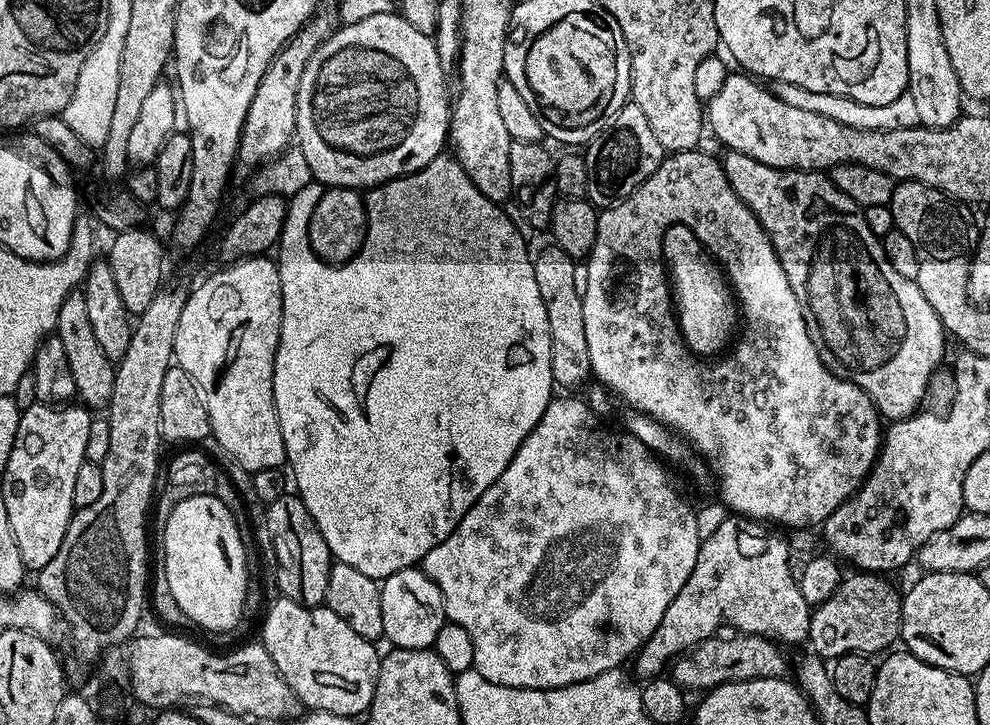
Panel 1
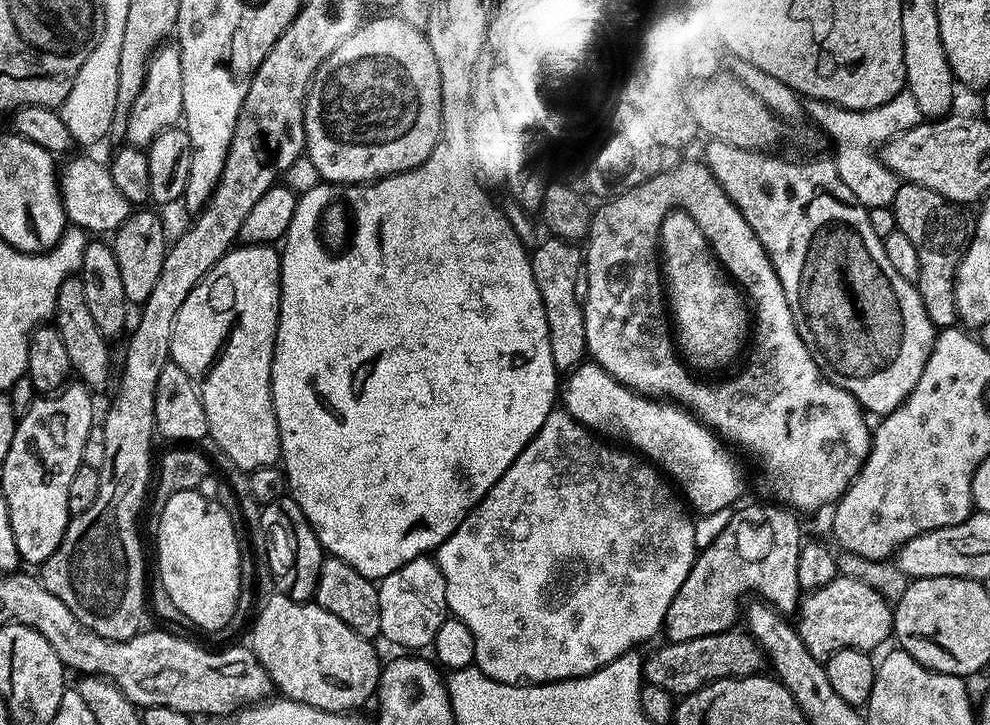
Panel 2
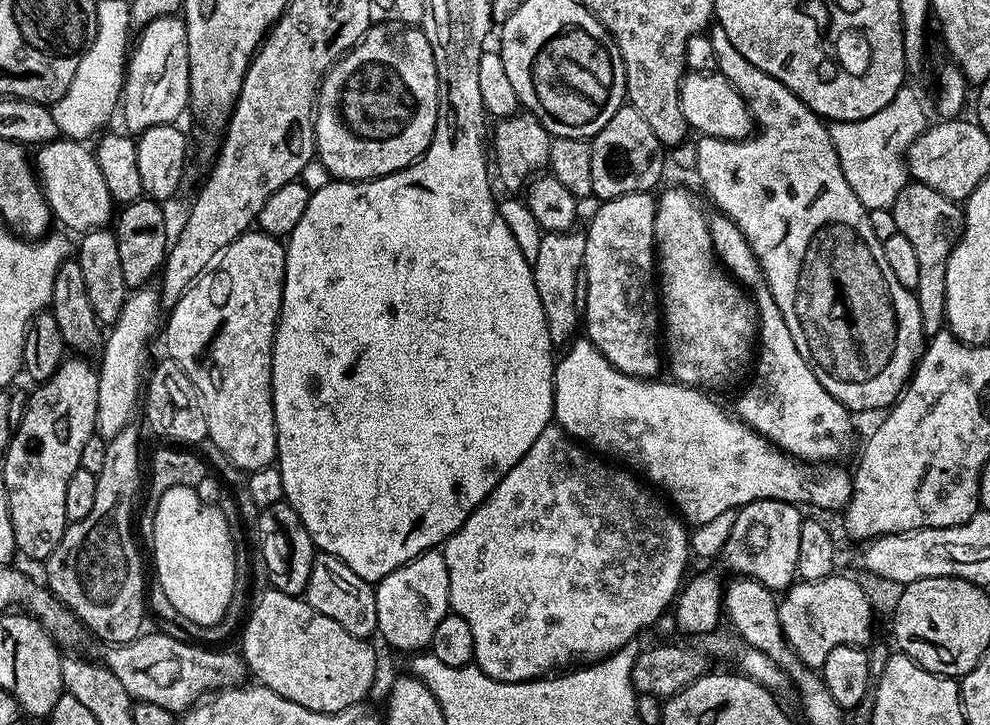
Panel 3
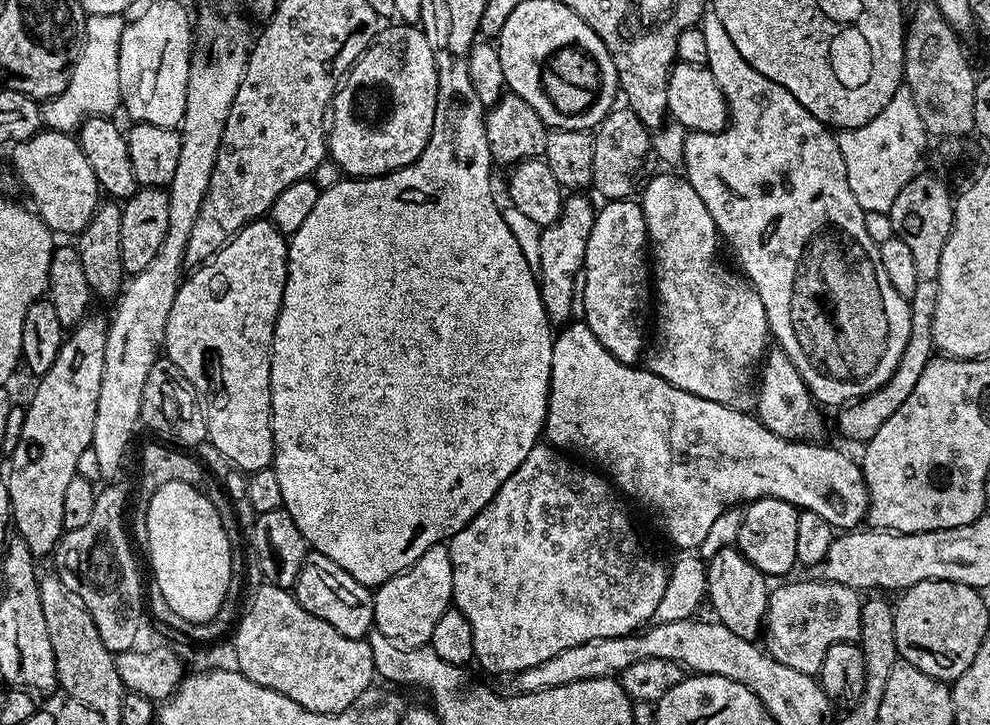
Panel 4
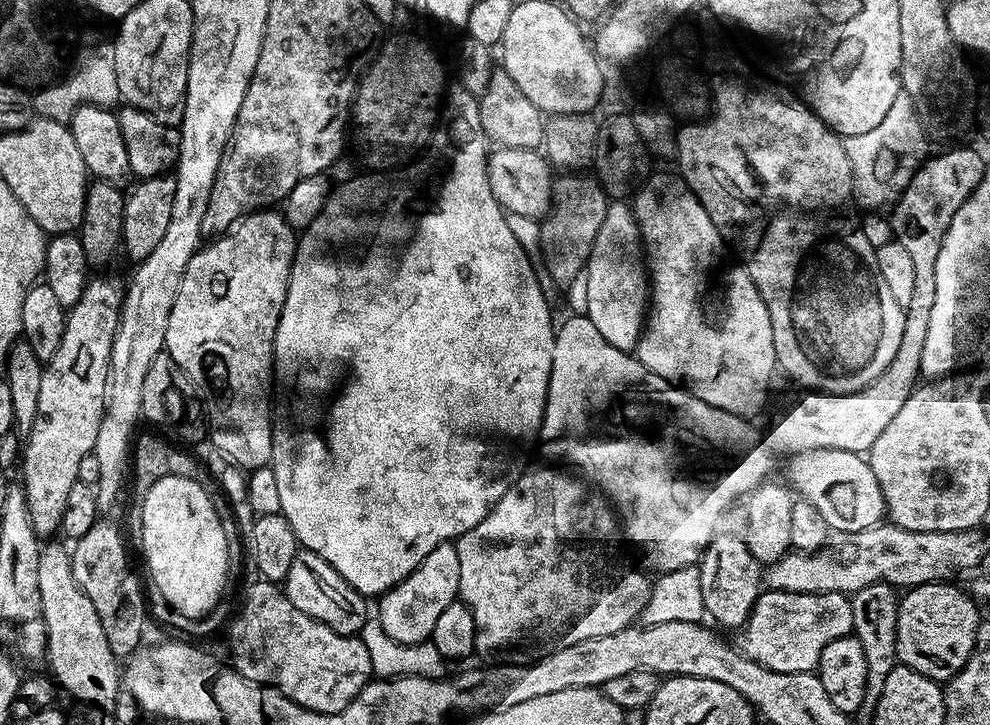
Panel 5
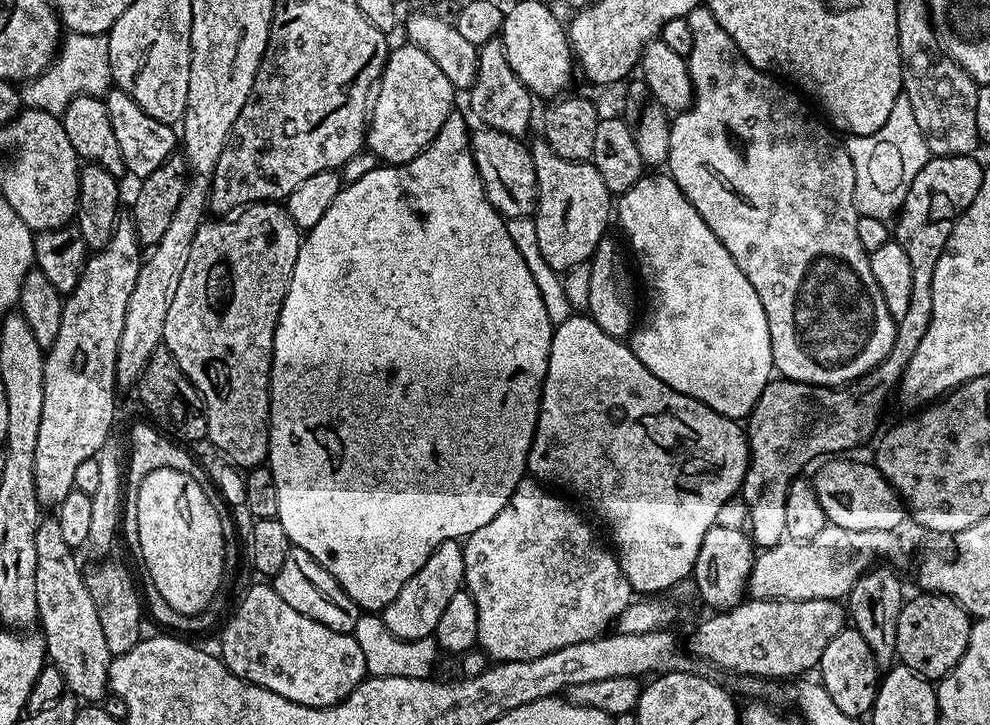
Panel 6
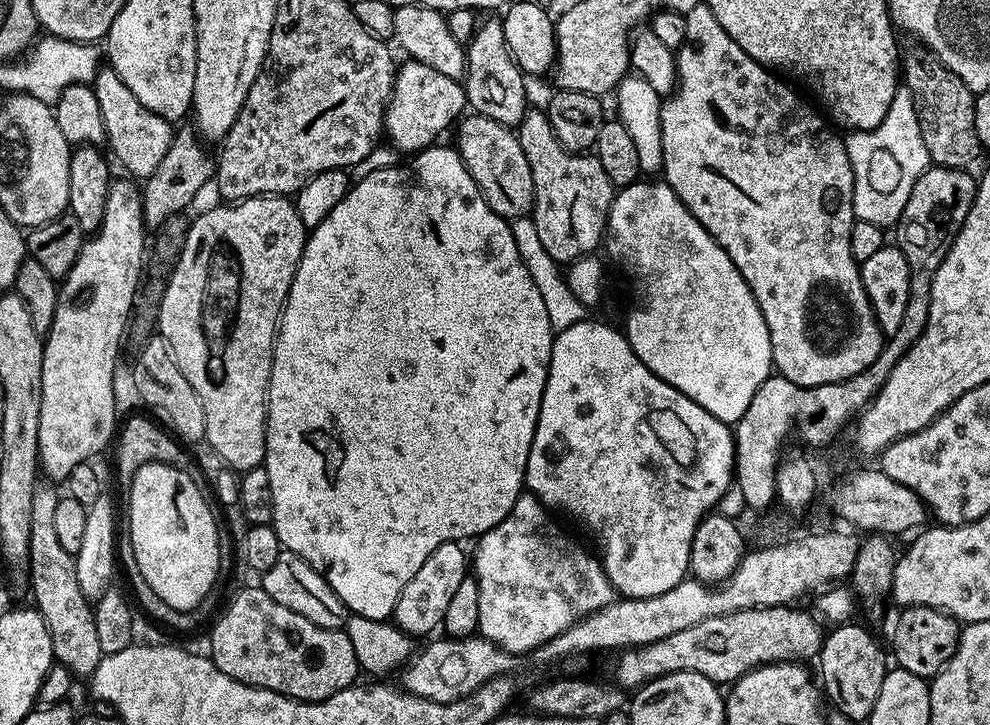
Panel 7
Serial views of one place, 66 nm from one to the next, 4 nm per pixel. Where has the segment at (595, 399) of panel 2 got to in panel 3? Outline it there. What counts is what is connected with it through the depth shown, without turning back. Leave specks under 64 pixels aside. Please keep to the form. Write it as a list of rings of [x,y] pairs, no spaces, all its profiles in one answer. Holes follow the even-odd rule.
[[[587,338],[573,340],[565,352],[568,353],[554,364],[552,407],[555,423],[567,436],[597,453],[617,456],[612,457],[617,461],[640,459],[645,474],[653,480],[651,483],[661,493],[668,492],[671,507],[689,525],[705,524],[718,514],[739,510],[758,500],[785,500],[797,506],[813,504],[816,508],[837,510],[848,507],[848,499],[852,497],[849,473],[844,473],[840,466],[801,462],[780,451],[731,411],[723,412],[710,397],[703,396],[708,394],[699,387],[679,382],[663,384],[660,378],[627,376],[614,368]]]

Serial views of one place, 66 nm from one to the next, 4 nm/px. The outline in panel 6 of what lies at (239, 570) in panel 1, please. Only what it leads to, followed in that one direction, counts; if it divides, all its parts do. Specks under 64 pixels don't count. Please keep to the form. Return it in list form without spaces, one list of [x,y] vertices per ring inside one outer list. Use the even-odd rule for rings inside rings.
[[[154,470],[142,478],[141,484],[138,486],[138,492],[134,495],[134,507],[136,509],[137,520],[134,523],[136,529],[136,540],[140,543],[140,556],[144,559],[144,564],[148,567],[148,576],[151,587],[158,590],[158,593],[174,608],[184,615],[194,615],[203,610],[210,601],[218,596],[220,592],[220,579],[224,576],[226,565],[224,562],[224,535],[222,534],[222,522],[218,518],[218,514],[214,510],[214,506],[210,502],[210,498],[206,498],[206,490],[202,490],[202,486],[198,486],[198,482],[194,478],[190,478],[188,474],[179,473],[178,470]]]

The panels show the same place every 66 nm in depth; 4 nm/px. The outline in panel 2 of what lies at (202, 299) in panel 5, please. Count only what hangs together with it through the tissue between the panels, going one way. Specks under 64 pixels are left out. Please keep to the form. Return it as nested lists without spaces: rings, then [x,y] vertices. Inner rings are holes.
[[[246,244],[233,247],[209,272],[190,290],[186,302],[182,302],[182,310],[178,310],[178,318],[174,322],[174,334],[172,335],[171,363],[182,366],[186,374],[196,384],[200,392],[200,401],[206,410],[206,422],[208,423],[208,435],[218,442],[222,450],[230,456],[234,467],[238,467],[244,473],[249,473],[262,466],[276,464],[280,460],[280,431],[276,421],[276,411],[272,405],[272,359],[276,349],[276,327],[280,321],[280,252],[275,247],[267,244]]]

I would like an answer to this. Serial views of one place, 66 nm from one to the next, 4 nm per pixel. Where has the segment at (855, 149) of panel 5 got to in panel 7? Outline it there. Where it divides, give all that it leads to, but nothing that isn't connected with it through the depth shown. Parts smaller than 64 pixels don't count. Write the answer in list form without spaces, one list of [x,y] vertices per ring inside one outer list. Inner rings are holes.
[[[906,86],[897,87],[894,102],[890,102],[890,110],[886,110],[886,118],[882,118],[880,125],[869,132],[849,131],[844,145],[854,174],[852,211],[855,219],[881,226],[895,225],[910,198],[910,190],[914,190],[914,182],[918,182],[920,175],[930,166],[926,142],[922,142],[922,130],[918,126],[918,114],[914,110],[910,90]]]

